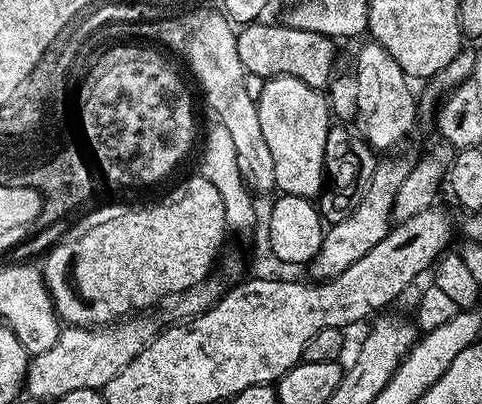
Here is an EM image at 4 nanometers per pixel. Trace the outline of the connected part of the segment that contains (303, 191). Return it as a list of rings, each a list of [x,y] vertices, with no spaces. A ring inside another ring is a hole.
[[[280,76],[265,80],[260,96],[256,98],[261,130],[275,164],[275,183],[277,188],[288,196],[314,199],[324,188],[326,140],[332,128],[330,109],[324,96],[326,95],[323,92],[308,87],[306,83],[294,76]]]

